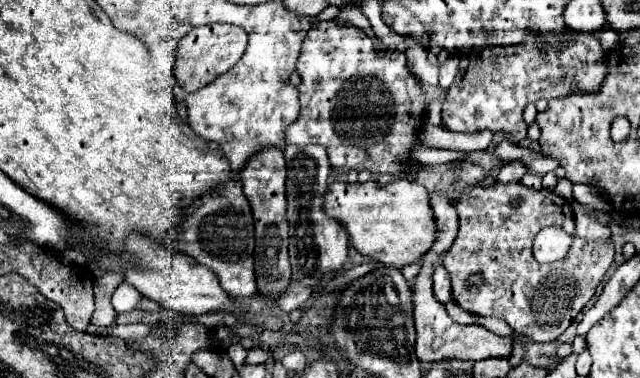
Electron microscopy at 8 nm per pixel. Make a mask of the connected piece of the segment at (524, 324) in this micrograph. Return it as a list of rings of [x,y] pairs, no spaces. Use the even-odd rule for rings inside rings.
[[[521,181],[519,183],[493,183],[489,187],[475,185],[471,191],[463,191],[459,203],[457,203],[457,213],[459,213],[459,235],[449,249],[449,253],[443,257],[443,267],[451,275],[451,285],[453,285],[453,299],[455,303],[475,315],[491,315],[497,319],[503,319],[515,333],[531,337],[537,343],[553,341],[557,339],[579,315],[579,311],[587,305],[587,301],[593,299],[597,285],[603,281],[611,261],[613,261],[613,241],[585,241],[581,237],[573,237],[573,243],[569,247],[569,253],[555,263],[541,265],[535,261],[531,253],[531,243],[533,237],[549,227],[549,225],[559,225],[565,233],[575,235],[575,215],[571,209],[571,203],[563,197],[559,197],[555,191],[549,189],[539,189],[533,191],[525,187]],[[521,197],[521,205],[517,209],[511,207],[511,199]],[[475,273],[483,275],[481,285],[467,285],[467,279]]]

